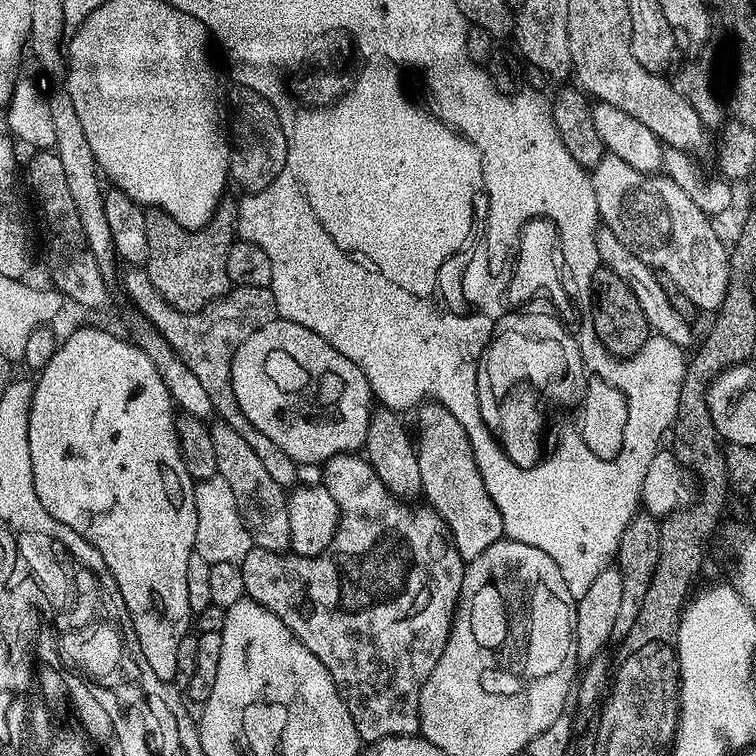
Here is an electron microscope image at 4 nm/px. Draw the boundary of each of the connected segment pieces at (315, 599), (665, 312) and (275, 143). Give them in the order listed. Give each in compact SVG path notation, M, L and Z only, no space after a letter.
M345 454L330 458L322 468L324 478L322 484L328 488L333 495L334 502L340 511L340 524L332 539L332 546L317 556L298 556L285 554L283 552L265 552L253 550L246 554L243 561L239 563L242 570L242 582L244 583L244 594L247 599L266 606L330 670L330 678L334 678L334 686L338 694L346 702L350 710L350 718L354 718L354 726L358 730L361 741L375 742L394 738L395 736L414 736L420 730L420 695L422 686L426 686L426 678L430 678L430 670L438 666L438 658L442 658L442 650L448 641L448 635L452 629L452 618L456 615L456 606L460 602L460 591L462 590L462 578L466 562L458 554L458 550L452 544L452 538L448 535L448 528L442 522L442 518L433 508L421 506L411 508L411 503L405 502L396 496L386 486L382 486L382 478L374 474L374 470L368 465L367 459L360 454Z
M603 226L597 227L596 230L596 249L601 265L614 270L614 274L618 274L618 278L622 278L622 282L626 282L626 286L630 286L634 298L638 298L638 306L642 306L642 314L646 314L649 329L657 336L670 338L670 342L674 342L679 348L691 349L693 344L692 328L688 325L691 324L689 317L678 314L678 310L674 310L668 297L665 281L661 279L656 269L651 268L646 262L642 262L642 258L638 258L638 254L634 254L634 250L630 250L617 238L614 230Z
M240 94L230 104L230 176L245 193L260 192L280 179L286 166L286 134L274 106L261 96Z

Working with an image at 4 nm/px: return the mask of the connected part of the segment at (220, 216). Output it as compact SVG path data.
M225 198L206 226L184 228L160 208L145 211L146 243L150 245L146 271L154 289L166 298L170 306L179 311L197 312L211 300L225 296L233 287L230 274L226 274L226 257L230 255L230 246L238 239L236 223L239 213L239 203Z

